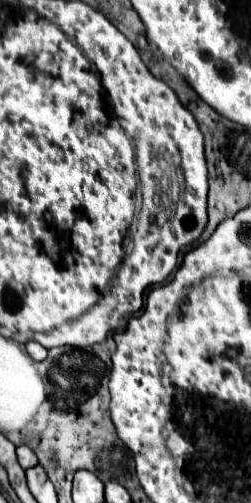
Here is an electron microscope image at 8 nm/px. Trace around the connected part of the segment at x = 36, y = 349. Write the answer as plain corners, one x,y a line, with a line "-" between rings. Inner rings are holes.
29,340
25,346
27,346
27,352
29,352
29,356
33,360
45,360
47,358
47,348
43,348
41,344
37,344
35,340

